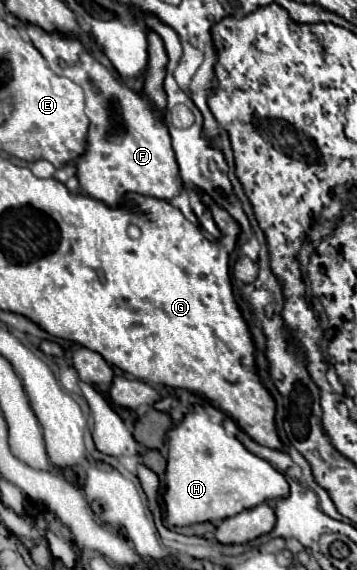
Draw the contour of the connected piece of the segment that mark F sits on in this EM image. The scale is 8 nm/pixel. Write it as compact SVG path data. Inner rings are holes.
M25 24L27 34L33 42L33 46L45 56L45 60L49 62L49 66L59 74L65 76L69 80L73 80L75 84L79 84L85 90L85 114L89 118L89 132L87 132L87 142L85 142L85 152L75 160L77 166L77 180L81 184L81 190L87 196L93 196L109 206L115 206L121 202L123 194L127 192L135 192L141 196L153 196L153 198L173 198L179 194L181 190L181 180L177 176L177 162L173 160L173 148L171 148L171 138L163 120L165 114L165 92L163 92L163 78L165 78L165 64L167 64L167 54L163 48L163 40L159 38L159 34L155 32L147 32L147 52L149 52L149 60L147 66L143 70L143 90L137 92L129 86L129 82L123 82L123 78L113 76L101 62L97 62L87 50L85 46L69 34L63 32L45 32L41 26L37 24ZM57 58L63 58L69 68L61 68L57 64Z

